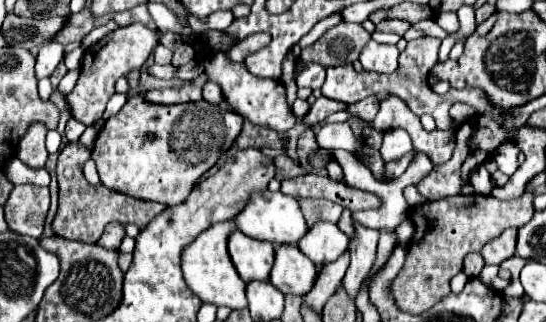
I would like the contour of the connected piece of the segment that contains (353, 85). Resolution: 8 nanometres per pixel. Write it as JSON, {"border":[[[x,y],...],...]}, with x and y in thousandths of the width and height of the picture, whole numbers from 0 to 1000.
{"border":[[[767,118],[767,124],[753,124],[742,149],[742,161],[734,161],[734,199],[723,224],[716,230],[679,230],[672,217],[665,217],[661,230],[654,230],[647,217],[647,199],[625,199],[625,205],[603,205],[599,211],[599,248],[588,267],[592,298],[606,304],[606,311],[621,311],[621,317],[636,317],[636,323],[650,323],[665,304],[687,298],[694,317],[705,311],[709,292],[720,292],[727,304],[734,304],[738,317],[745,317],[745,329],[753,335],[753,348],[760,348],[764,360],[771,354],[789,354],[800,379],[804,404],[822,404],[826,398],[826,360],[822,360],[822,335],[833,317],[852,317],[859,329],[870,335],[870,354],[888,354],[888,348],[903,348],[899,317],[892,311],[892,298],[877,273],[853,273],[837,280],[826,273],[811,295],[797,292],[782,255],[782,230],[786,211],[793,211],[800,199],[800,161],[804,161],[804,118]]]}

